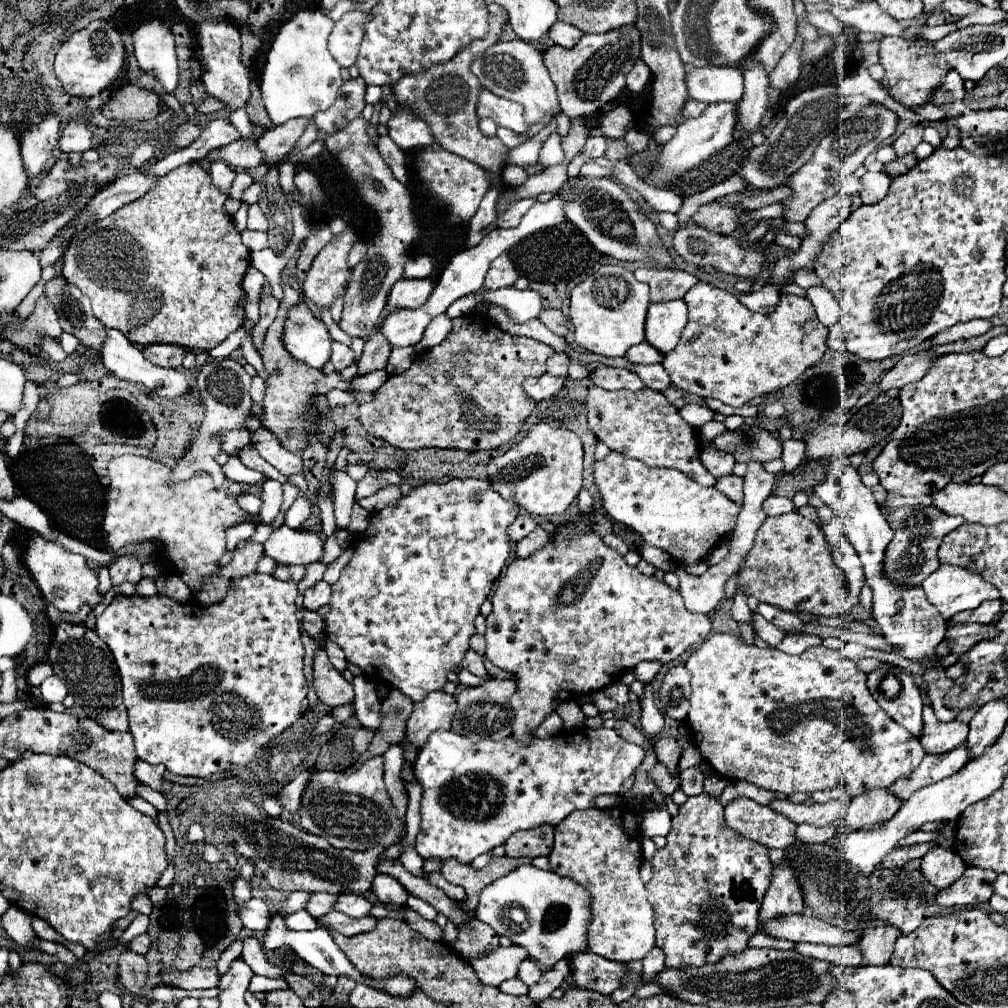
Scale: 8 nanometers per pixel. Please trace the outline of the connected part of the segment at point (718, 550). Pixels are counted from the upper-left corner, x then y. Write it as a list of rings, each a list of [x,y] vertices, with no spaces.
[[[724,541],[724,543],[720,543],[718,547],[714,547],[714,551],[708,555],[708,565],[716,565],[718,561],[722,561],[724,557],[728,555],[728,541]]]

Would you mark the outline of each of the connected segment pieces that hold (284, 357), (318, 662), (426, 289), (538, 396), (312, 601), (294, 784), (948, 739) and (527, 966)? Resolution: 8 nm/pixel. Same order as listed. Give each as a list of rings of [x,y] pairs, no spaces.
[[[270,327],[262,339],[262,349],[260,349],[260,357],[264,361],[264,367],[268,371],[268,381],[266,381],[266,397],[262,403],[262,425],[276,435],[276,439],[282,443],[282,447],[286,447],[292,453],[300,453],[310,445],[310,435],[308,435],[308,427],[310,427],[310,409],[314,405],[314,399],[318,395],[328,395],[328,391],[332,389],[342,389],[342,391],[350,391],[352,385],[350,381],[342,379],[338,371],[326,375],[320,369],[312,369],[306,367],[304,363],[292,359],[284,347],[280,345],[280,333],[278,329]]]
[[[318,651],[314,657],[314,689],[318,699],[328,707],[340,707],[354,701],[352,683],[332,667],[326,651]]]
[[[400,279],[388,297],[390,309],[414,309],[428,301],[430,293],[434,289],[434,283],[430,279]]]
[[[546,373],[542,377],[528,377],[524,381],[524,391],[534,401],[542,401],[542,399],[552,397],[556,391],[560,391],[560,387],[564,387],[564,383],[566,383],[566,377],[554,377],[550,373]]]
[[[320,581],[318,585],[310,587],[306,593],[304,593],[304,607],[308,611],[318,611],[318,607],[326,605],[330,601],[330,585],[326,581]]]
[[[304,769],[304,771],[300,771],[290,783],[282,785],[282,789],[278,791],[280,803],[282,803],[290,813],[296,813],[296,811],[298,811],[298,807],[300,807],[300,795],[302,795],[302,789],[304,789],[304,785],[308,783],[310,775],[312,775],[312,769]]]
[[[930,705],[924,707],[924,725],[922,725],[922,735],[920,743],[926,753],[946,753],[958,747],[966,735],[968,735],[968,725],[960,721],[952,723],[940,723],[932,711]]]
[[[526,959],[520,967],[518,967],[518,975],[516,975],[520,981],[524,981],[528,987],[532,983],[536,983],[536,979],[540,979],[540,969],[536,965],[534,959]]]

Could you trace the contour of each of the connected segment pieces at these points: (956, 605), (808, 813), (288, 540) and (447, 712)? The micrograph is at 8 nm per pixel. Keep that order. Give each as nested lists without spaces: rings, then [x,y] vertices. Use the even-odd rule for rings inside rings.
[[[940,567],[922,581],[922,587],[946,621],[960,611],[976,609],[982,601],[1000,599],[1000,593],[988,587],[980,575],[960,567]]]
[[[774,799],[772,803],[768,803],[768,807],[780,815],[786,815],[796,825],[810,823],[816,827],[824,827],[824,825],[834,823],[846,815],[846,807],[840,801],[828,801],[824,805],[820,805],[820,803],[798,805],[798,803],[786,801],[786,799]]]
[[[286,525],[272,531],[264,543],[264,555],[280,565],[308,565],[320,561],[324,553],[322,539],[312,531],[296,531]]]
[[[444,691],[428,693],[424,701],[414,703],[414,711],[406,723],[408,741],[420,749],[432,731],[450,729],[454,713],[456,713],[454,695],[448,695]]]

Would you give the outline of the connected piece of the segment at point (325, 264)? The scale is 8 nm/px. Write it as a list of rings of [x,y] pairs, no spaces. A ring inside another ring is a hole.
[[[346,229],[316,255],[302,289],[308,299],[312,299],[318,307],[330,307],[334,297],[346,287],[350,279],[350,271],[346,265],[348,251],[352,247],[354,235],[352,229]]]

